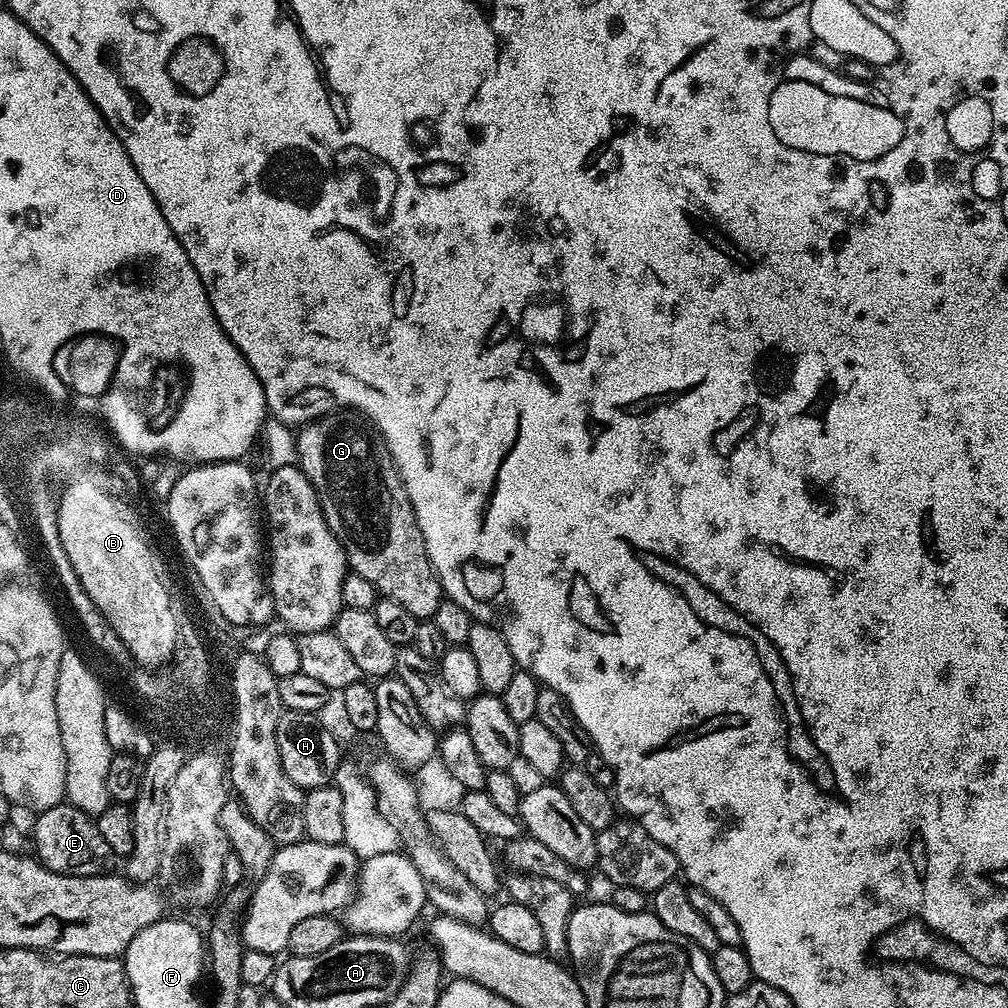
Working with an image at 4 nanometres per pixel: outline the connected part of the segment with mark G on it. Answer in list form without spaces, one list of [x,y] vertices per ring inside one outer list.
[[[340,410],[303,425],[295,435],[300,454],[298,466],[314,486],[326,522],[344,548],[349,569],[374,582],[377,593],[383,599],[399,602],[403,608],[410,610],[410,614],[414,614],[416,620],[431,621],[442,599],[440,579],[432,569],[410,498],[383,440],[369,427],[363,416],[345,414]]]

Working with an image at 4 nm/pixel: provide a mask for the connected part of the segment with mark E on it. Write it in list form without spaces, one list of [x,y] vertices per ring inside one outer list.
[[[61,802],[58,806],[39,813],[35,820],[36,825],[30,828],[30,844],[35,859],[51,872],[67,876],[102,876],[109,871],[108,863],[113,863],[114,857],[93,817],[87,816],[73,804]]]

